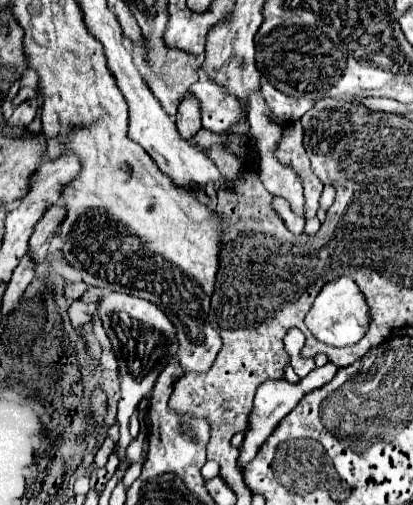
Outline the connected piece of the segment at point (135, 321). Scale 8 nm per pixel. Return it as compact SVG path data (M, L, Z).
M110 293L100 299L100 319L112 341L114 355L120 365L120 389L122 397L118 403L118 425L120 425L120 455L124 455L126 445L132 441L128 433L128 419L136 411L140 399L152 391L158 373L176 357L178 339L170 319L154 303L124 293Z

